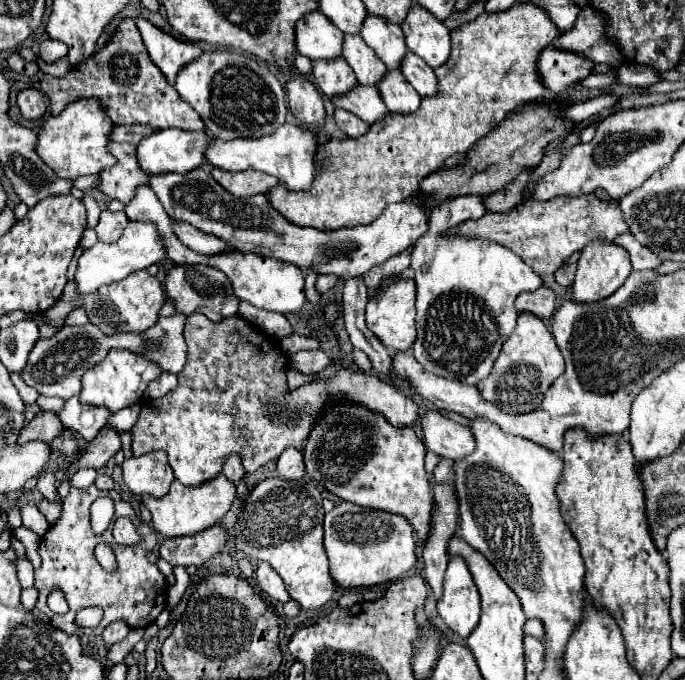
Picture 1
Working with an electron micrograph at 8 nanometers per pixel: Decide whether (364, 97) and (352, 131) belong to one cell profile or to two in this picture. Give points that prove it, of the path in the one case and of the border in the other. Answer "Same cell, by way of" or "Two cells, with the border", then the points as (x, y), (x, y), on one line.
Two cells, with the border (336, 107), (344, 108), (344, 110), (352, 112), (353, 115), (358, 116), (360, 120), (363, 120), (366, 124), (370, 125)

